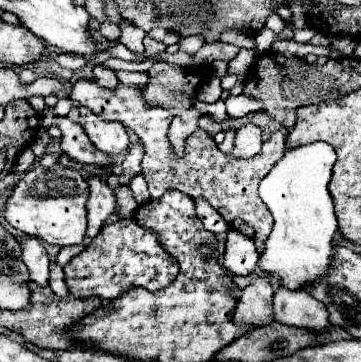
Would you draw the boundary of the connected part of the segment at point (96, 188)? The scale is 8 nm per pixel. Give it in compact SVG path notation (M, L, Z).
M88 176L86 180L90 188L90 196L86 202L88 232L86 232L86 242L82 246L72 246L74 252L82 252L94 240L102 224L116 212L116 198L114 198L114 192L108 188L108 184L96 176Z

